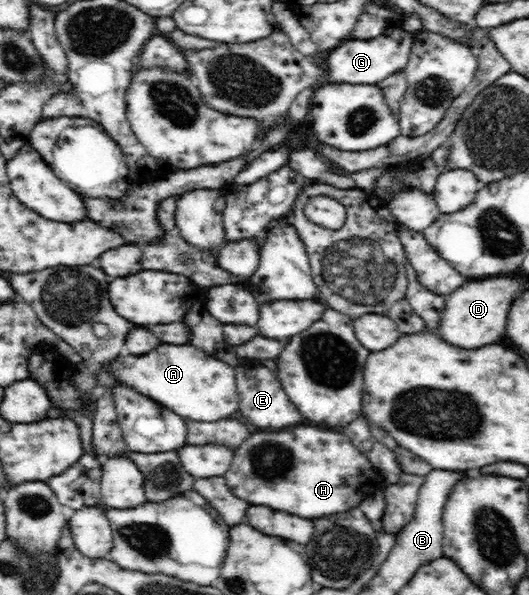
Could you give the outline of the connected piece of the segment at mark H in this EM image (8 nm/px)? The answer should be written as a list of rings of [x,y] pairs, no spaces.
[[[294,427],[292,431],[248,436],[238,447],[226,479],[228,487],[238,487],[244,479],[244,485],[238,487],[238,497],[250,505],[276,507],[304,519],[316,519],[357,507],[368,495],[383,488],[383,476],[368,461],[342,433]]]

